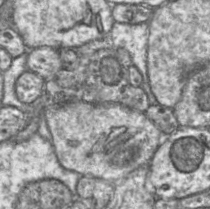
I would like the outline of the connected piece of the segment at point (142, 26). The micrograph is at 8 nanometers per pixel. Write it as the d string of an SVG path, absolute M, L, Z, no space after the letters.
M115 22L109 33L112 47L126 49L131 57L132 64L142 75L142 89L146 92L150 105L159 104L154 96L147 72L147 44L148 23L124 24Z

